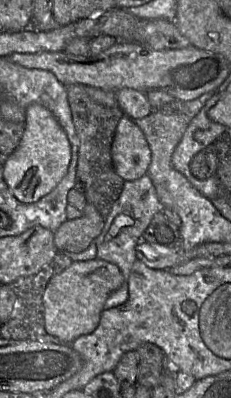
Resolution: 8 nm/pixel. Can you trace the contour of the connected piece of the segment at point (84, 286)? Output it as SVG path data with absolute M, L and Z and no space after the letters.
M97 258L73 262L64 271L51 278L44 292L44 320L47 333L57 337L63 344L71 344L78 337L92 333L99 325L101 313L108 297L118 290L122 284L123 274L120 268L113 263Z

